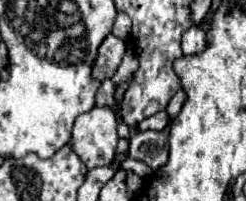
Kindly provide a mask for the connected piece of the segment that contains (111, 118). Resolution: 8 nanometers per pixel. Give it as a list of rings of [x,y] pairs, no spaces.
[[[95,105],[77,117],[71,143],[87,169],[111,165],[117,141],[117,117],[111,107]]]

